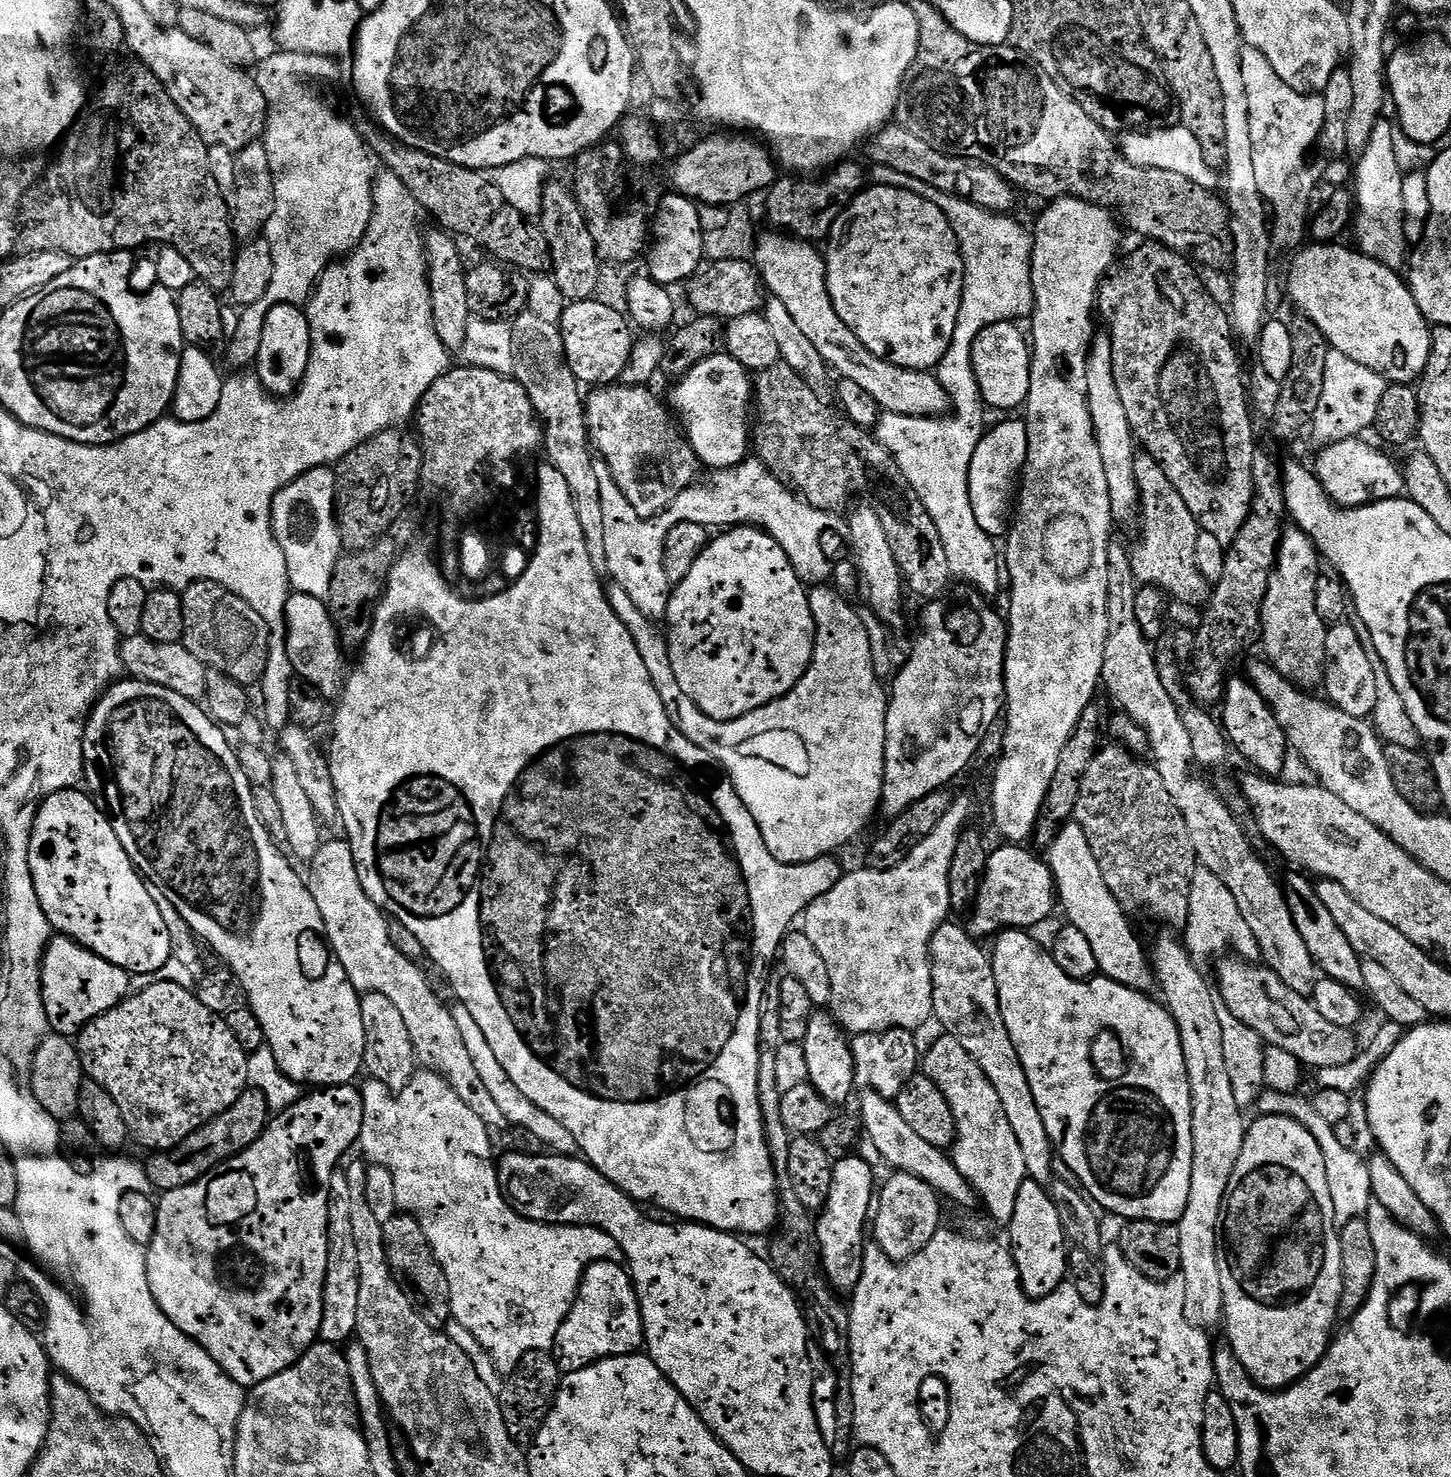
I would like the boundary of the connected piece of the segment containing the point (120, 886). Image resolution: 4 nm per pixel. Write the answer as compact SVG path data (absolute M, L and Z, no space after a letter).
M69 790L47 796L36 815L28 861L38 902L59 935L70 937L75 944L81 944L114 966L125 968L132 976L163 969L164 960L172 960L171 940L163 916L156 908L157 897L148 896L147 887L140 888L141 873L133 869L132 860L124 855L124 847L116 840L109 817L99 807L92 808L93 801L84 800L85 793L81 792Z

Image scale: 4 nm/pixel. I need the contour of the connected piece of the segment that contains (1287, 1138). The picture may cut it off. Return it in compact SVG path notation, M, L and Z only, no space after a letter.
M1260 1116L1251 1121L1244 1133L1242 1154L1238 1158L1238 1166L1234 1166L1232 1186L1228 1189L1228 1198L1222 1213L1222 1239L1218 1254L1218 1270L1222 1274L1222 1298L1224 1299L1223 1327L1228 1327L1227 1343L1232 1353L1242 1362L1246 1374L1259 1388L1283 1390L1296 1384L1314 1366L1318 1366L1321 1358L1328 1353L1328 1346L1334 1339L1340 1315L1340 1299L1342 1298L1342 1246L1340 1245L1340 1228L1334 1214L1334 1202L1330 1202L1330 1186L1326 1182L1326 1162L1314 1134L1306 1130L1298 1122L1285 1116Z

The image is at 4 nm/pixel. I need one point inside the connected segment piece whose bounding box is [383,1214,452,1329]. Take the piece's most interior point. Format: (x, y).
(413, 1263)

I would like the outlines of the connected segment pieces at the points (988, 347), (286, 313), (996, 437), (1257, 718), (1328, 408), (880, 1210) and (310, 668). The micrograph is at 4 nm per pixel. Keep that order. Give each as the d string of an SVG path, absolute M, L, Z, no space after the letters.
M1003 320L986 326L974 338L972 365L980 387L980 399L989 409L1001 408L1008 414L1011 408L1023 409L1030 394L1032 350L1027 335L1020 333L1019 323Z
M294 304L274 306L266 314L262 342L254 361L255 375L260 377L262 386L277 398L287 398L300 387L312 353L312 331L308 313Z
M1004 418L1001 424L996 424L993 428L991 425L985 431L984 437L978 442L978 450L974 450L968 475L968 493L970 506L974 506L974 518L978 518L978 526L993 538L1007 537L1018 481L1028 457L1027 423L1023 419L1008 419L1012 418Z
M1243 677L1229 679L1225 685L1225 693L1220 710L1220 720L1233 749L1248 760L1261 775L1276 778L1286 764L1290 745L1285 732L1274 718L1272 708L1258 694L1251 683Z
M1329 349L1326 356L1325 383L1322 385L1321 401L1312 415L1310 433L1315 447L1328 447L1334 442L1357 439L1364 434L1364 430L1370 430L1375 425L1380 399L1382 398L1388 382L1384 377L1370 370L1369 367L1361 366L1354 362L1352 358L1347 358L1346 354L1336 349Z
M893 1171L891 1175L885 1182L884 1189L881 1192L879 1189L878 1192L878 1203L874 1208L874 1240L891 1260L903 1262L921 1252L926 1242L930 1242L930 1238L934 1238L934 1234L941 1231L942 1200L931 1184L914 1174Z
M292 592L286 602L284 621L288 623L288 653L293 673L318 689L327 689L327 684L339 678L344 668L345 655L327 603L310 594Z

